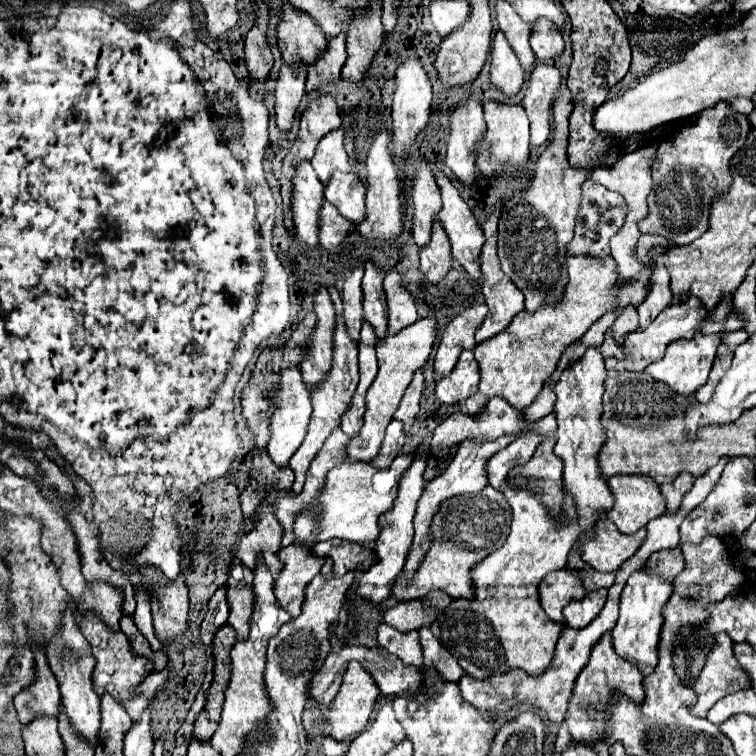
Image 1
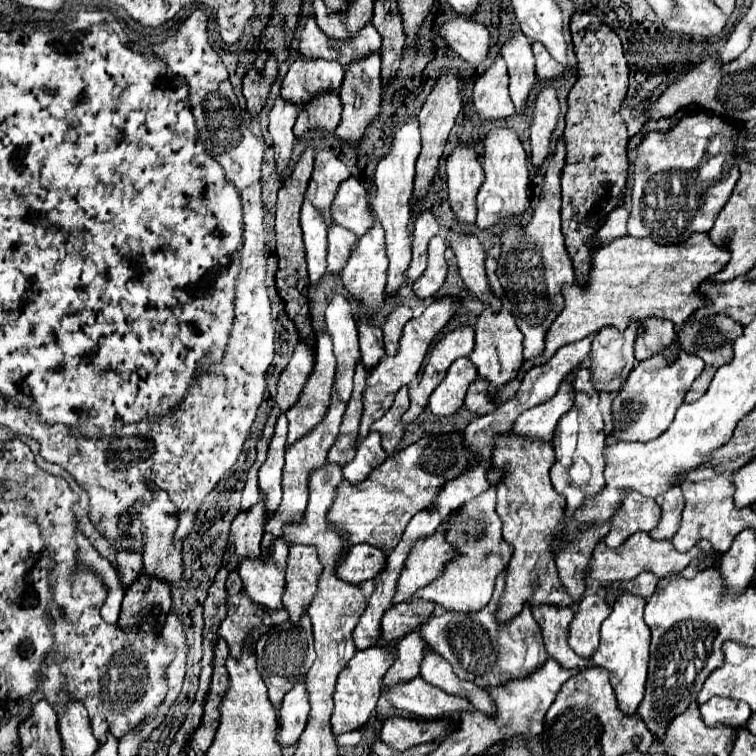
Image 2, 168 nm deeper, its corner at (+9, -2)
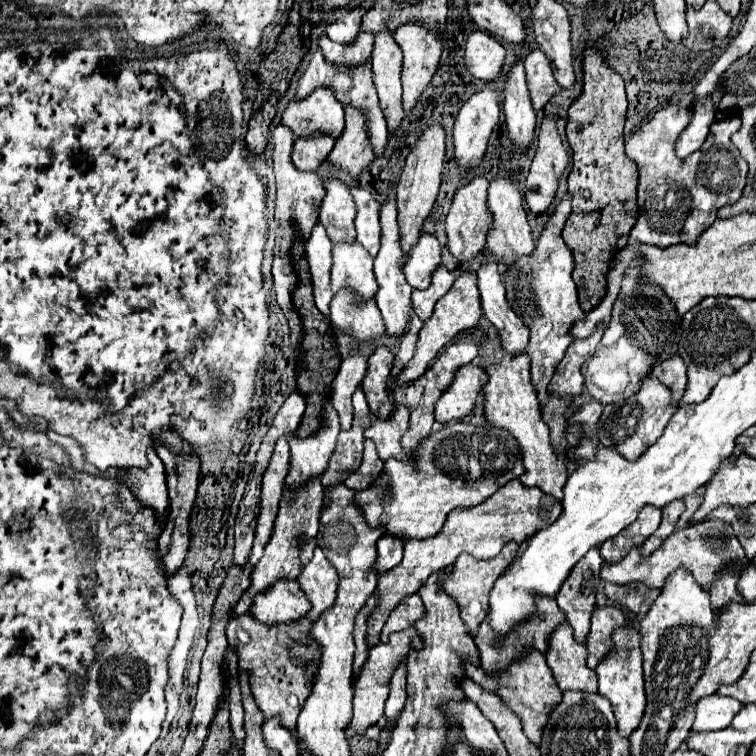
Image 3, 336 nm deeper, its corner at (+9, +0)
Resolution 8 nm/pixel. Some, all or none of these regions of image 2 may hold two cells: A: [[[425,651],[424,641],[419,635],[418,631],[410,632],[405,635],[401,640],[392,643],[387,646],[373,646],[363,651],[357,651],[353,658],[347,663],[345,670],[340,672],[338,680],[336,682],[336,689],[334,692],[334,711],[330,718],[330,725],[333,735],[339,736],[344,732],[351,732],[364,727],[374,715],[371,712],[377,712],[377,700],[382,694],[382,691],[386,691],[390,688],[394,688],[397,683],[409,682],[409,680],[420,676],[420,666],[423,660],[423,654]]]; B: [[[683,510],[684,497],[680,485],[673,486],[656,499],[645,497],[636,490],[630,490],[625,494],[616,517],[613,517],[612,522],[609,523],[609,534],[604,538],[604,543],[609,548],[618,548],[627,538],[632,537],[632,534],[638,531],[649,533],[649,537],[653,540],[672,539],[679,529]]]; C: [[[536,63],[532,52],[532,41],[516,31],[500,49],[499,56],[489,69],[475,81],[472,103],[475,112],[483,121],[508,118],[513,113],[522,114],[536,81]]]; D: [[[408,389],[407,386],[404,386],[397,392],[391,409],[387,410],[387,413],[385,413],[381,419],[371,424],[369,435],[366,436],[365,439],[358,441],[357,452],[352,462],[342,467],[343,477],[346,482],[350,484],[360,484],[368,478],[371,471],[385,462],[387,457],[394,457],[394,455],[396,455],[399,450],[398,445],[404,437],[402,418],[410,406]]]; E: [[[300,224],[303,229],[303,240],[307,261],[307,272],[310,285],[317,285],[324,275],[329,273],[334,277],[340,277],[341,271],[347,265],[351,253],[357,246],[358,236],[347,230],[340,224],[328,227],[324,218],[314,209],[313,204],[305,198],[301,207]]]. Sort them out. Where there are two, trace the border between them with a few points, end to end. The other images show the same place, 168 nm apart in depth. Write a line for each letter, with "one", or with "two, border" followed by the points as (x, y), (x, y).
A: two, border (391, 646), (395, 659), (382, 677), (382, 690)
B: two, border (656, 499), (655, 501), (660, 507), (660, 516), (654, 528), (647, 532)
C: two, border (499, 55), (505, 64), (508, 94), (515, 112)
D: two, border (370, 431), (373, 430), (380, 436), (381, 448), (387, 456)
E: two, border (328, 227), (327, 253), (325, 256), (326, 272)

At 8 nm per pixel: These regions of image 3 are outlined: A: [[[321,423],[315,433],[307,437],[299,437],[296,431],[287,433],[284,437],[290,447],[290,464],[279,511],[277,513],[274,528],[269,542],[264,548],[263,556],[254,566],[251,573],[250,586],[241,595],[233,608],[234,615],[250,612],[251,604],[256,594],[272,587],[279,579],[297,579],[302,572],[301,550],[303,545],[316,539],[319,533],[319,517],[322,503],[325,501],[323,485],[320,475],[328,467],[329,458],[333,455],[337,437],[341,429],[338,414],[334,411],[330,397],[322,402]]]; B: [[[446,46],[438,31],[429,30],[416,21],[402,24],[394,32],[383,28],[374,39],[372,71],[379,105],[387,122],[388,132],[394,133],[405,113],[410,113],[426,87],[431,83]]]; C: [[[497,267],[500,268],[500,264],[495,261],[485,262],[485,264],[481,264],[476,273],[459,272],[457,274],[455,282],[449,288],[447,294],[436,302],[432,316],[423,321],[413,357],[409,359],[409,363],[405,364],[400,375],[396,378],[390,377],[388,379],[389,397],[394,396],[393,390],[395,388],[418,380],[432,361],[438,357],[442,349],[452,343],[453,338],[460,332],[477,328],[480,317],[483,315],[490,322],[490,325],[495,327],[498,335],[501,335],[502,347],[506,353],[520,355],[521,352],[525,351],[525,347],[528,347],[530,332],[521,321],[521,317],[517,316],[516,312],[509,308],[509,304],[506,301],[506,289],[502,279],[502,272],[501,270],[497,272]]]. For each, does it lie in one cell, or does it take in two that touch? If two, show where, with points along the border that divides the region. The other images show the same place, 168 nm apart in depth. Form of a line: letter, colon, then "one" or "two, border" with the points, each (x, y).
A: two, border (319, 476), (315, 474), (306, 482), (296, 487), (285, 487)
B: two, border (392, 32), (394, 42), (401, 50), (402, 55), (401, 104), (406, 112)
C: two, border (476, 273), (479, 303), (483, 314)

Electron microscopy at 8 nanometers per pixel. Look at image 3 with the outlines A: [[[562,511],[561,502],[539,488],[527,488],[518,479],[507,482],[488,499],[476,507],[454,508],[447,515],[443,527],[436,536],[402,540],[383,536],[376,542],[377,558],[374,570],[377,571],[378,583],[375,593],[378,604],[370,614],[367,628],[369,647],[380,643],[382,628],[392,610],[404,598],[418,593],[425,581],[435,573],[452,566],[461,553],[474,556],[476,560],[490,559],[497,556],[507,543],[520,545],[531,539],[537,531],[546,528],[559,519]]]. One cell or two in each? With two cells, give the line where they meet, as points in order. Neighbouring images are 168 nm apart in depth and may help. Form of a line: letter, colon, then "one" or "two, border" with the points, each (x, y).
A: two, border (404, 540), (400, 562), (379, 575)

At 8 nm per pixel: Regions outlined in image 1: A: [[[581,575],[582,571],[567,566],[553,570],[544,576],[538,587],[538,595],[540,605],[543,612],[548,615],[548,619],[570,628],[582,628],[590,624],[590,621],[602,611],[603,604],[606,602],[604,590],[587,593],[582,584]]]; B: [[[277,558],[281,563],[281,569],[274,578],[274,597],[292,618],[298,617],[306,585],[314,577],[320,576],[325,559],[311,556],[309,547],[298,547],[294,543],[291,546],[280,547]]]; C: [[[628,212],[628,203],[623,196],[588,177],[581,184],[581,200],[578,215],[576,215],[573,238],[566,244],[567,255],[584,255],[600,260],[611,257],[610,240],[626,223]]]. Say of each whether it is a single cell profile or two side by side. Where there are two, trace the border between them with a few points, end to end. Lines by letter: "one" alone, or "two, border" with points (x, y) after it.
A: two, border (586, 593), (579, 599), (573, 599), (562, 610), (562, 618), (565, 624)
B: one
C: one

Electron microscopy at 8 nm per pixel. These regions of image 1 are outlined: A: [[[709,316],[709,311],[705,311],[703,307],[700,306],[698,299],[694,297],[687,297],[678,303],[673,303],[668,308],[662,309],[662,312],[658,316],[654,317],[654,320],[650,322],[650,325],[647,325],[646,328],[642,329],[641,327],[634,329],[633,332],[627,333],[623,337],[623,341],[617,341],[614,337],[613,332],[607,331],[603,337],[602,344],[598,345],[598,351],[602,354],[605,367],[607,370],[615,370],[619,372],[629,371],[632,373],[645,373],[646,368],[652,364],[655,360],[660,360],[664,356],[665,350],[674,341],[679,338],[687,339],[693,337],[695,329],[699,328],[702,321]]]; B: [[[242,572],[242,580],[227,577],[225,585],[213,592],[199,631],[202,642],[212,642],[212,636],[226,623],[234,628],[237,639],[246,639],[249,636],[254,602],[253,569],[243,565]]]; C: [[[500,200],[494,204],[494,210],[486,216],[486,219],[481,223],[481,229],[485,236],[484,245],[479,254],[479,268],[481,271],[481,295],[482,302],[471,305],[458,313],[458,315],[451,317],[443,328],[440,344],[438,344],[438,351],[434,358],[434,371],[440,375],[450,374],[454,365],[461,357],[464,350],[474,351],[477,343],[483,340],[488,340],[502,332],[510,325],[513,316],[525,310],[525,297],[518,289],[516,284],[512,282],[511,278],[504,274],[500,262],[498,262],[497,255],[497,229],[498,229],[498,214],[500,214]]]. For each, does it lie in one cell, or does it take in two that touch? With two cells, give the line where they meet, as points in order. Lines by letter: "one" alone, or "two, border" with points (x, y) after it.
A: one
B: two, border (224, 586), (228, 606), (227, 622)
C: two, border (482, 302), (487, 307), (488, 312), (475, 329), (474, 338), (476, 343)

